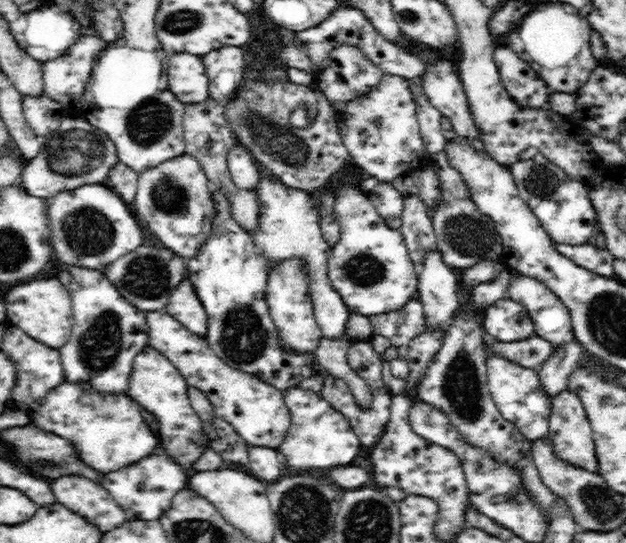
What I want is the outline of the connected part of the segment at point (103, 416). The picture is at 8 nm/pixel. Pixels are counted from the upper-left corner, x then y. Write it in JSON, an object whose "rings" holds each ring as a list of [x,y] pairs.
{"rings":[[[64,381],[44,396],[36,412],[31,413],[34,426],[69,438],[77,446],[78,456],[86,454],[86,464],[106,474],[154,457],[158,437],[142,418],[141,406],[130,395],[103,394],[86,390],[80,383]]]}

